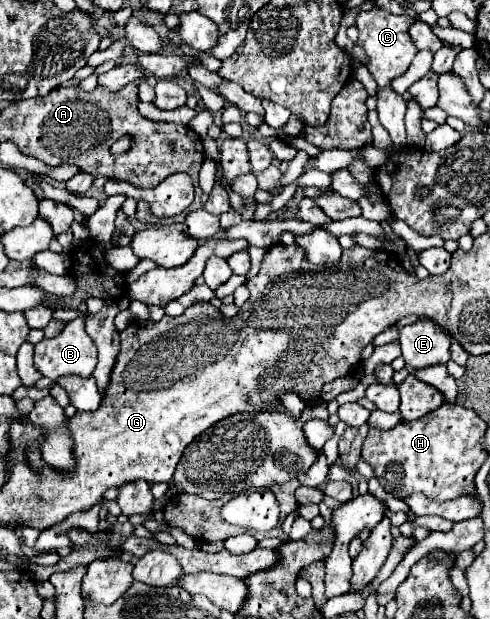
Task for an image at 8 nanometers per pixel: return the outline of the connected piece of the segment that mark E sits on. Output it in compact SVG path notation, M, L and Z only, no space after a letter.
M422 318L400 330L402 358L408 368L426 368L446 364L450 360L452 338L444 334L432 320Z

